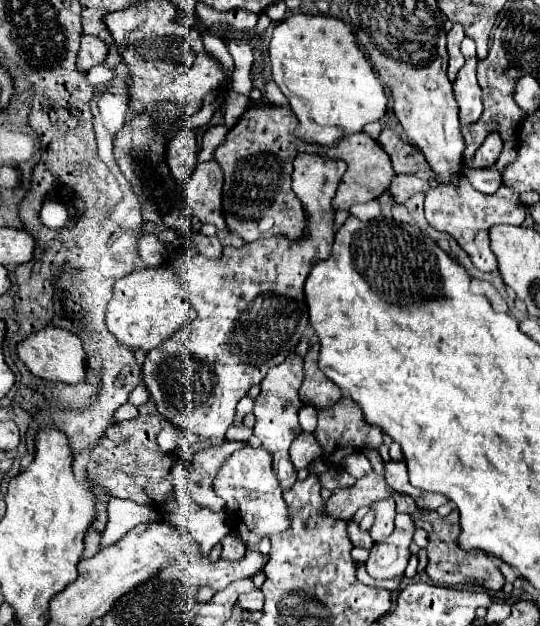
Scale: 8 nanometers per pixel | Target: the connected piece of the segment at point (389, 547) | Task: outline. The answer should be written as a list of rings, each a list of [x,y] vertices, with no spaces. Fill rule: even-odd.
[[[397,516],[395,518],[395,530],[389,538],[385,538],[379,544],[373,544],[369,558],[365,562],[365,568],[369,576],[377,580],[385,578],[403,578],[405,568],[409,564],[409,544],[413,538],[413,522],[409,516]]]

